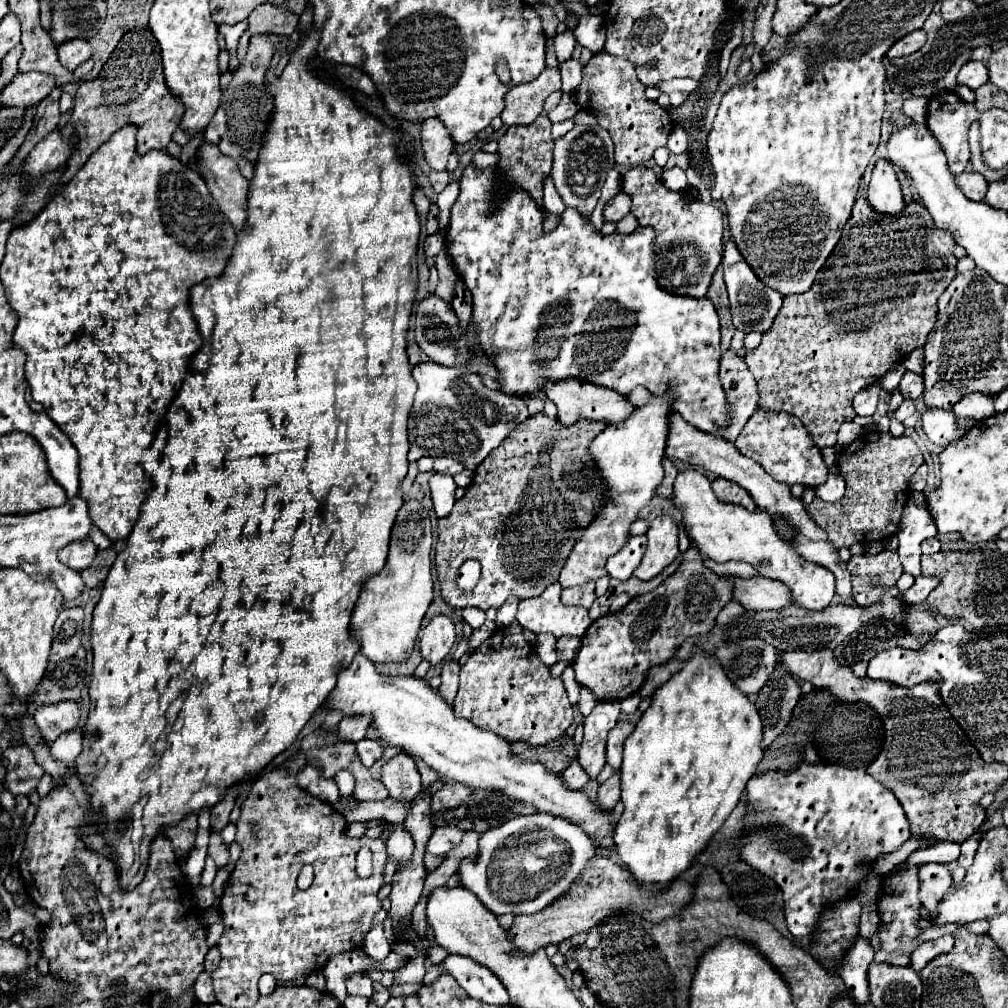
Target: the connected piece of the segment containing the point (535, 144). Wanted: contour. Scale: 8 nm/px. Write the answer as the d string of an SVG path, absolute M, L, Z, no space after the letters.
M541 112L541 116L527 126L511 126L501 138L499 138L499 162L497 162L497 184L499 186L499 198L509 190L507 184L515 184L517 188L525 190L531 194L531 198L537 202L537 206L543 210L543 220L545 220L545 230L551 232L559 224L559 214L549 214L543 206L543 180L551 172L551 162L553 162L553 136L551 136L551 120L547 112Z

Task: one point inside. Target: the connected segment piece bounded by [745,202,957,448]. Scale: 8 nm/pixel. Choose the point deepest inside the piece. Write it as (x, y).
(818, 355)

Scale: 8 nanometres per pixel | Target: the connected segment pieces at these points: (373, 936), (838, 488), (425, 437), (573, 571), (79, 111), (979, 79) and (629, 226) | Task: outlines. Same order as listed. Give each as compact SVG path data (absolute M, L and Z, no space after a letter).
M373 926L367 932L361 950L363 950L363 954L367 954L375 962L381 962L381 960L387 958L387 954L391 950L389 950L389 942L387 942L387 938L383 934L383 926Z
M829 474L827 482L815 488L815 496L825 502L837 502L845 494L845 480L841 474Z
M421 362L413 366L413 378L417 382L417 394L407 426L411 460L443 454L465 464L467 470L475 470L515 426L529 418L523 398L489 390L479 374L473 374L467 368L447 368L437 362Z
M651 396L651 400L643 406L637 406L635 412L619 422L607 426L593 442L591 454L599 466L599 472L609 488L609 502L603 506L601 514L591 522L591 528L585 530L579 544L575 544L563 572L559 576L559 584L563 588L583 586L589 580L599 580L607 574L605 562L613 554L617 554L629 536L629 526L635 522L639 510L653 498L655 488L663 480L663 454L667 446L669 434L669 416L673 412L673 400L663 396Z
M149 30L127 32L125 40L117 44L111 58L103 66L99 78L83 82L77 90L75 108L67 126L77 134L79 144L71 154L71 160L67 162L61 186L69 184L77 170L85 166L87 158L125 124L137 126L139 154L147 154L149 150L163 150L171 142L171 134L179 126L183 110L185 108L181 100L175 98L165 84L161 48L155 36Z
M969 60L967 64L963 64L963 68L957 74L957 84L959 86L969 86L971 90L977 90L985 82L989 82L989 70L983 62Z
M627 214L624 218L622 218L616 225L616 232L621 234L630 234L635 232L635 229L638 227L638 222L635 216L631 214Z

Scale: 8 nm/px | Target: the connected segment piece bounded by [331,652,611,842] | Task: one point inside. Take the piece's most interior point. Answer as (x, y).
(406, 712)

